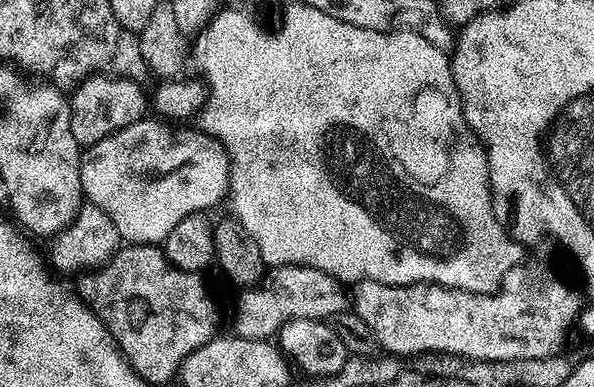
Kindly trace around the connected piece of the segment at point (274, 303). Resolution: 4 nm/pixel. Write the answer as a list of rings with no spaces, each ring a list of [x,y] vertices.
[[[279,264],[271,267],[257,284],[239,292],[242,293],[234,308],[232,332],[233,335],[248,340],[269,341],[277,337],[281,328],[290,320],[326,322],[348,308],[348,292],[339,281],[324,274],[324,270],[303,264]]]

